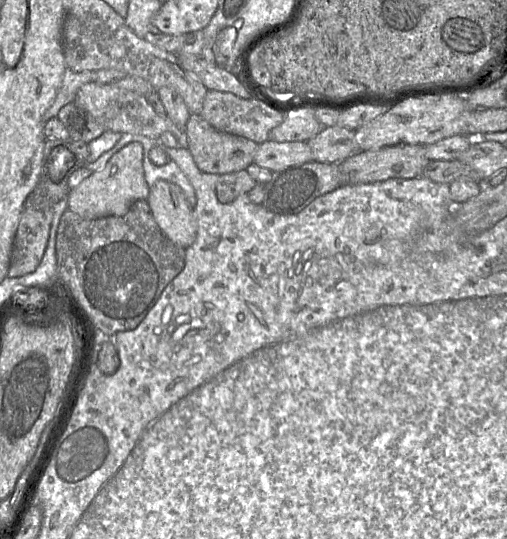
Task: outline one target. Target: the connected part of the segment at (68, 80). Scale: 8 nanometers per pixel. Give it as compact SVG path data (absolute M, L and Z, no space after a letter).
M66 67L56 98L44 114L45 122L57 117L60 109L74 102L78 90L87 83L96 81L96 71L76 72Z

